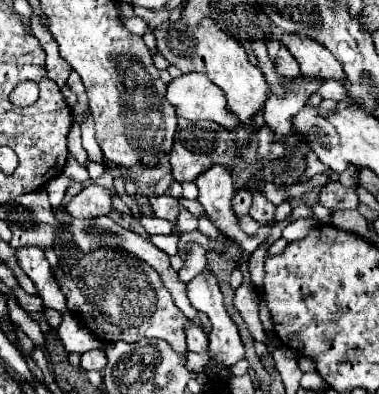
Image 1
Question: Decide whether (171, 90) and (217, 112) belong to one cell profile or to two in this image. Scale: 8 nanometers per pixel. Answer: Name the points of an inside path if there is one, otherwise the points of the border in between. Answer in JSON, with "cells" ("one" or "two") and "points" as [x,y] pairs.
{"cells":"one","points":[[216,111]]}

